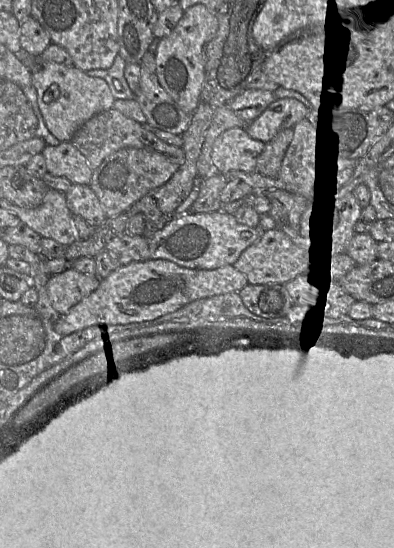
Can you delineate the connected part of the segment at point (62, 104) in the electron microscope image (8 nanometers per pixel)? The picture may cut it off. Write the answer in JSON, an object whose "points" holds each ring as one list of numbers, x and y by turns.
{"points":[[40,61,39,66,32,70,32,85,37,90,38,105,45,124,51,134,62,142,71,142,77,130,93,116,113,108,115,98,105,80,87,75,74,66,67,67,64,64,53,61]]}

